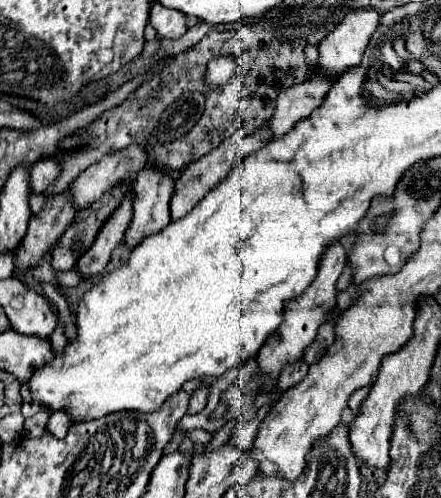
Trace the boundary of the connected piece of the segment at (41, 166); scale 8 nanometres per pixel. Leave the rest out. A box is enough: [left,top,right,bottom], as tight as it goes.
[32,158,62,194]

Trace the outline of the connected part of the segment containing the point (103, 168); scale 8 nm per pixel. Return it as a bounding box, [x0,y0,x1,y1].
[72,144,148,210]

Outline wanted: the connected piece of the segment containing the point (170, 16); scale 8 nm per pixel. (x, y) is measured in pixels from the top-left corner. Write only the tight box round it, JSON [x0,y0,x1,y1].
[150,4,186,38]

